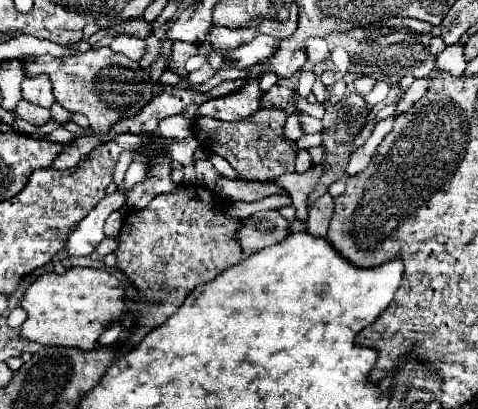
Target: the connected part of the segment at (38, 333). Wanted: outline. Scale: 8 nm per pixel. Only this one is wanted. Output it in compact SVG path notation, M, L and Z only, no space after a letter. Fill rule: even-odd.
M70 267L66 273L58 275L54 271L40 275L38 279L34 279L28 289L24 291L22 299L20 299L20 309L24 309L28 313L26 321L20 327L20 337L26 341L36 341L40 345L62 345L62 347L78 347L84 351L90 351L94 347L98 347L98 337L100 333L114 323L116 319L122 319L126 313L126 305L124 305L124 287L122 283L110 275L104 269L92 269L92 267Z

